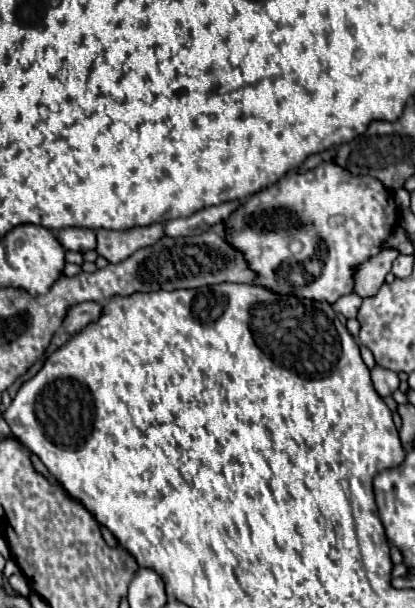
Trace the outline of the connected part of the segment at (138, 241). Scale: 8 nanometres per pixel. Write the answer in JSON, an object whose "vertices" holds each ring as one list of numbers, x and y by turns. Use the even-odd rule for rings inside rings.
{"vertices":[[162,224,136,226,128,230,96,230,96,252,102,254,108,262,122,262,138,248,158,242,164,236]]}

